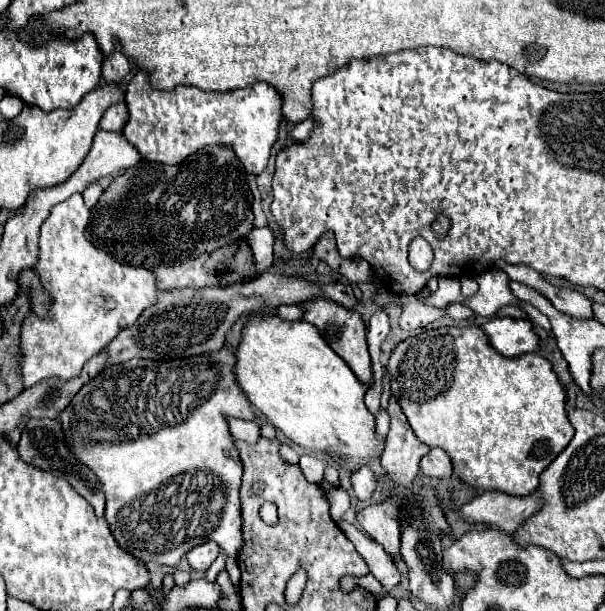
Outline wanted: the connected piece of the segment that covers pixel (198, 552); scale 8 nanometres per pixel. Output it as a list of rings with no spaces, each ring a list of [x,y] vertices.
[[[205,542],[201,546],[195,546],[189,554],[187,554],[187,560],[189,560],[189,566],[193,570],[199,570],[199,572],[205,572],[213,560],[217,558],[219,554],[219,546],[215,542]]]

